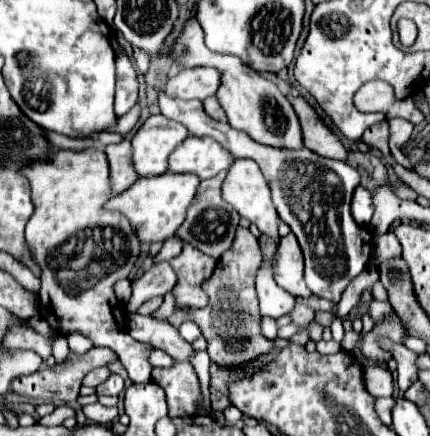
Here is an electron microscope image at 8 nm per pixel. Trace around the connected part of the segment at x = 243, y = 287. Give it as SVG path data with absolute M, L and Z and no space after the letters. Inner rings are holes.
M237 228L235 240L227 252L217 262L217 268L209 280L203 282L203 290L209 296L209 304L199 310L191 310L191 320L201 328L207 350L213 362L221 366L237 366L249 360L255 360L261 354L267 354L273 348L273 342L267 340L261 330L261 314L255 292L255 274L261 264L261 250L257 238L247 228Z

